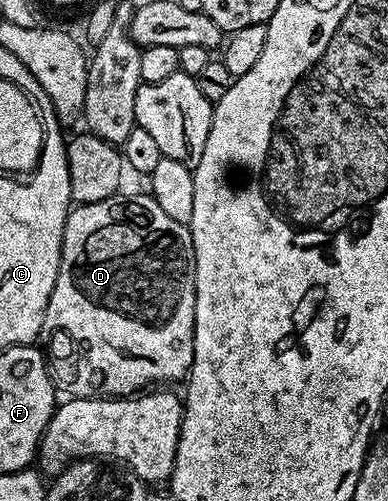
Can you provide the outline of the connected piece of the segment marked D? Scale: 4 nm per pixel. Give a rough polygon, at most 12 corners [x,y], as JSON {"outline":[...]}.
{"outline":[[150,195],[72,206],[41,343],[56,392],[175,385],[190,226]]}

